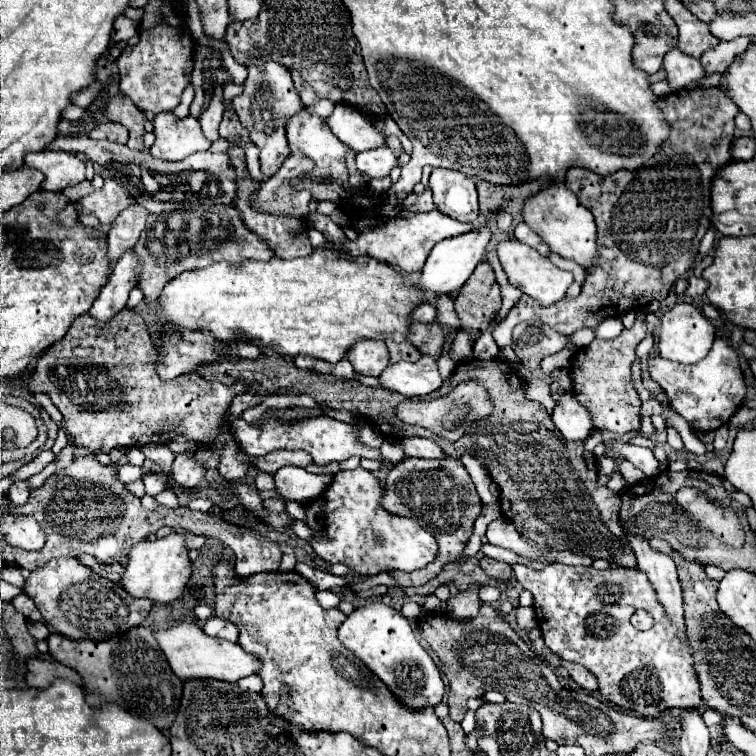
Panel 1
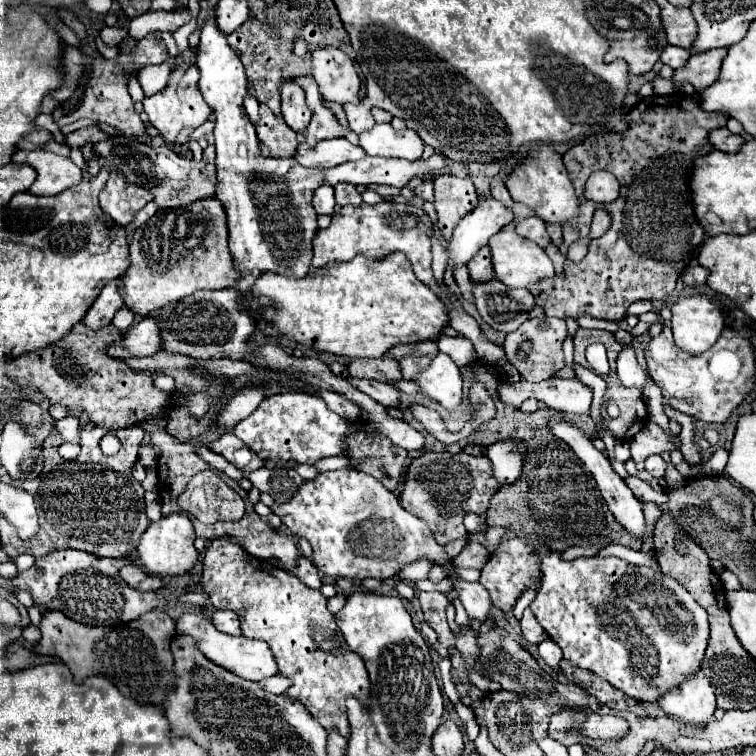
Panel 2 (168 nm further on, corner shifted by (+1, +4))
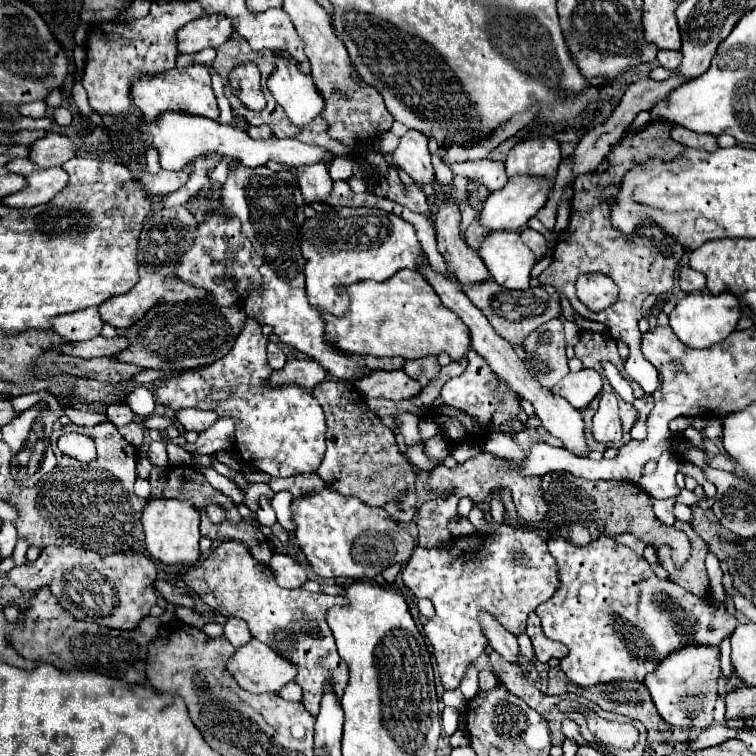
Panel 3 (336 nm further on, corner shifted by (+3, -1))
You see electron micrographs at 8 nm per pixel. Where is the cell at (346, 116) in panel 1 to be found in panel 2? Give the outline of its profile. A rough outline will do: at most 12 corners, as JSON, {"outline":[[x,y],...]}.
{"outline":[[375,124],[359,134],[369,156],[417,160],[423,140],[409,128]]}

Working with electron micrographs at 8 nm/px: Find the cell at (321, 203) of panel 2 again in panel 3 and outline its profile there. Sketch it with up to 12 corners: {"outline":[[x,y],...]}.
{"outline":[[325,161],[295,167],[307,203],[323,203],[331,191]]}

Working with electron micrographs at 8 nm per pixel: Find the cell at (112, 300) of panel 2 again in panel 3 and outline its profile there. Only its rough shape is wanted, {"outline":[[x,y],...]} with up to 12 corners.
{"outline":[[95,307],[51,317],[67,341],[93,339],[103,321]]}

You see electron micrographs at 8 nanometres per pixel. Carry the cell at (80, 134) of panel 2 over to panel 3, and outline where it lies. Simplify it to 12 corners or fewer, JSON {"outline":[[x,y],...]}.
{"outline":[[47,133],[29,147],[29,159],[41,167],[61,167],[75,143]]}

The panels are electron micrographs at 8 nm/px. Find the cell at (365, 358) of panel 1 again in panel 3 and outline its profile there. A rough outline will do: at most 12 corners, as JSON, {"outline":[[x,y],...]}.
{"outline":[[373,371],[355,383],[365,397],[413,399],[421,383],[405,371]]}

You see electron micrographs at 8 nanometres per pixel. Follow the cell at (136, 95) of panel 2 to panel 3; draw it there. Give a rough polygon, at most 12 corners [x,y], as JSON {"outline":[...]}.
{"outline":[[148,147],[145,152],[146,169],[153,175],[161,170],[157,151]]}

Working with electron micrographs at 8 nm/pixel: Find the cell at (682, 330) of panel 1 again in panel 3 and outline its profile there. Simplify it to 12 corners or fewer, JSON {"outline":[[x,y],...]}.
{"outline":[[733,293],[685,295],[669,325],[685,345],[705,349],[741,319]]}

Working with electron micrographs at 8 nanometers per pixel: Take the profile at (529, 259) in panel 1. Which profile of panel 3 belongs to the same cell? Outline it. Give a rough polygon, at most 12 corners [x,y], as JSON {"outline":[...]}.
{"outline":[[491,231],[479,255],[505,289],[529,289],[533,253],[517,231]]}

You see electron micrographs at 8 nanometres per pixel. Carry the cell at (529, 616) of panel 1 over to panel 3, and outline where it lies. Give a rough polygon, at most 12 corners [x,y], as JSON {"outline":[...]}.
{"outline":[[537,613],[529,615],[527,635],[535,657],[547,663],[569,653],[559,641],[545,637]]}

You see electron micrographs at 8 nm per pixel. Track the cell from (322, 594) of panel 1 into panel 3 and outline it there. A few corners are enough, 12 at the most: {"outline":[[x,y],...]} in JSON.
{"outline":[[273,553],[269,567],[277,583],[297,589],[305,569],[287,555]]}

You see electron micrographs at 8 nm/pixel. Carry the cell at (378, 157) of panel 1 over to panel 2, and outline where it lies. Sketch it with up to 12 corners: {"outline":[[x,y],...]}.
{"outline":[[347,138],[299,144],[295,160],[309,168],[365,158]]}

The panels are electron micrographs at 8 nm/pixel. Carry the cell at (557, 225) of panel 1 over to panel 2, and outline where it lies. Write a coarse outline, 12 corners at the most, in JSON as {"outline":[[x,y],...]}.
{"outline":[[541,144],[505,182],[545,224],[579,216],[561,156]]}

